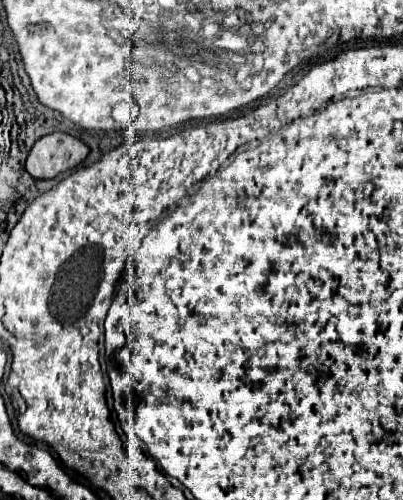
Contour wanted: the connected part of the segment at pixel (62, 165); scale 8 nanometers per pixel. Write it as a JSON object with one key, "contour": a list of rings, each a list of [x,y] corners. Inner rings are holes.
{"contour":[[[53,132],[33,144],[25,162],[25,170],[37,180],[55,178],[57,174],[83,162],[87,154],[89,148],[81,140],[63,132]]]}

